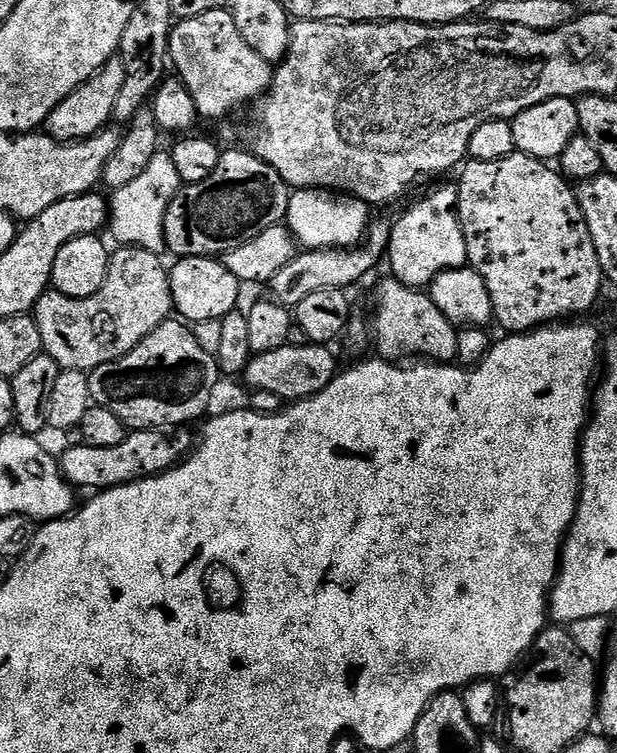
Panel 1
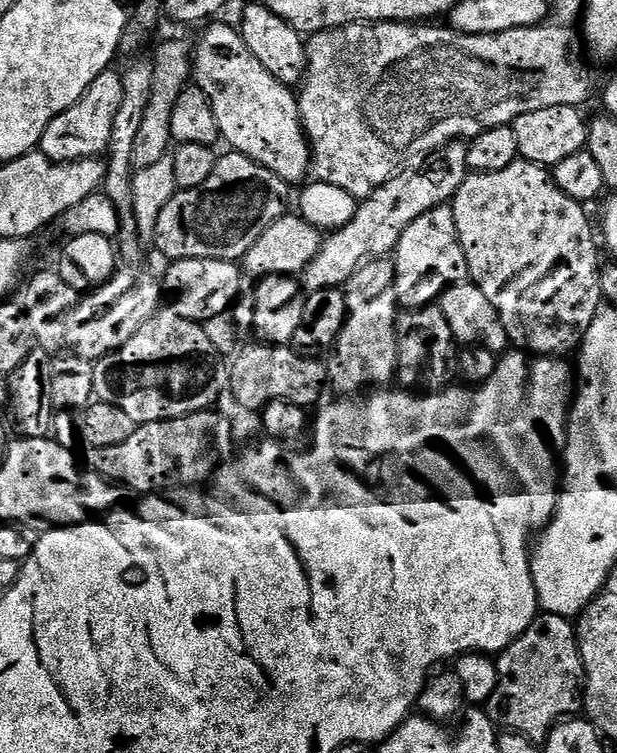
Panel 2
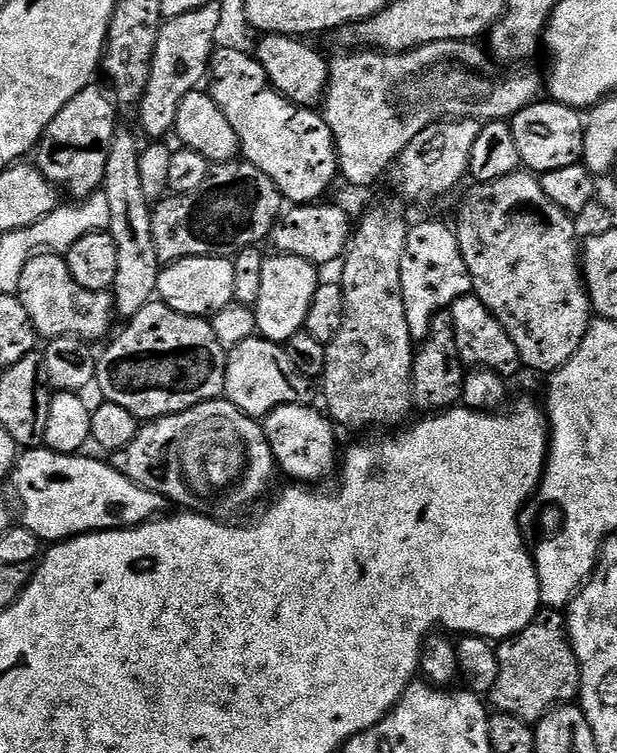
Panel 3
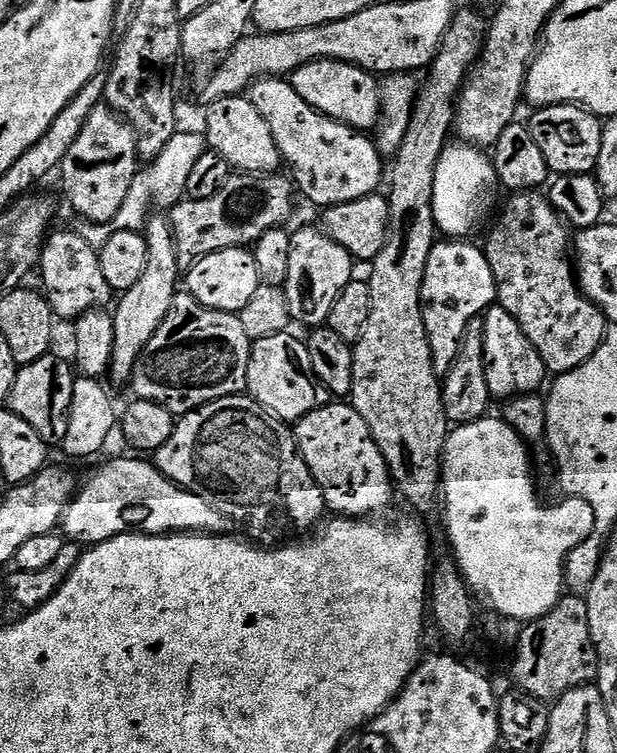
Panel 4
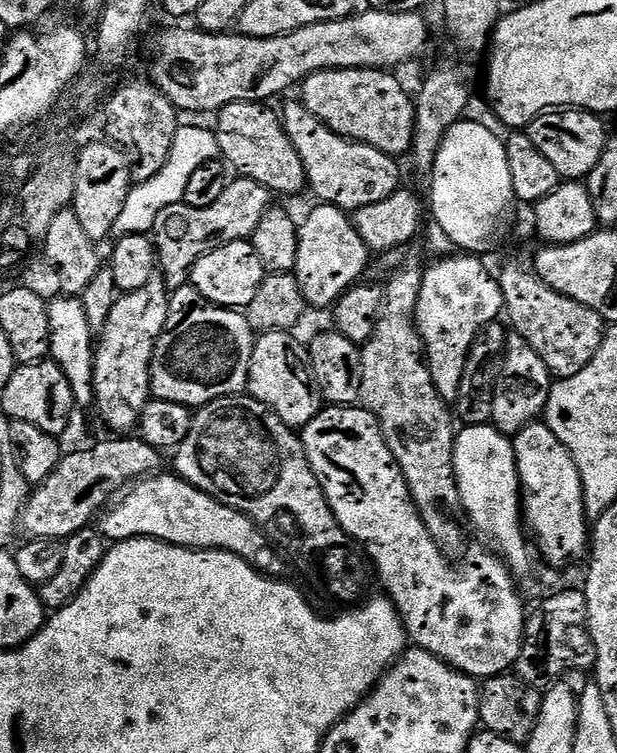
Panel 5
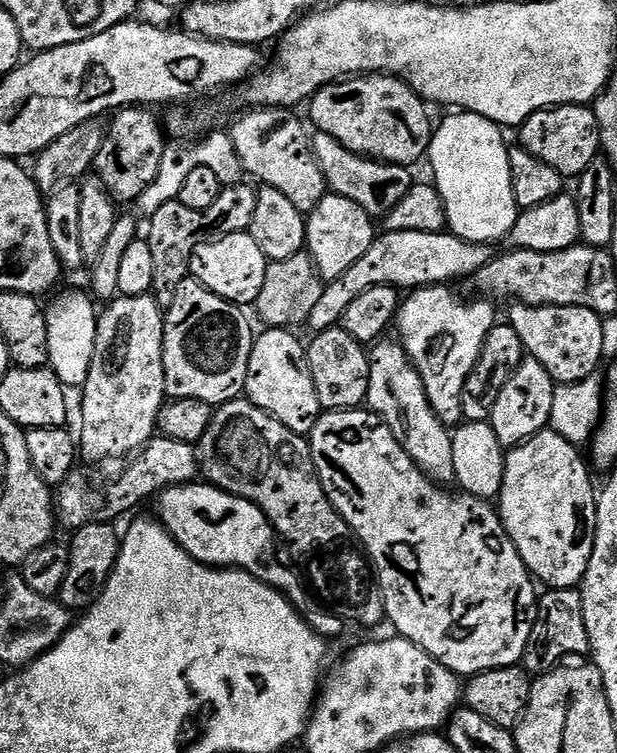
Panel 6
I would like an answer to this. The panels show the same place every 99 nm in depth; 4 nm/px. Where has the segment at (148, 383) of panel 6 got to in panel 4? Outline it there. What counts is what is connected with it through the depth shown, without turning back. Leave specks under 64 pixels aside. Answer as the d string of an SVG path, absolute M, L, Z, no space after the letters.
M150 228L146 232L148 266L144 269L140 281L121 295L124 297L121 298L116 310L114 309L114 342L110 376L124 382L131 381L137 364L141 363L144 347L166 318L168 309L172 306L174 293L177 291L176 284L172 281L176 276L176 264L178 265L178 253L173 241L167 231L164 233L156 228Z

